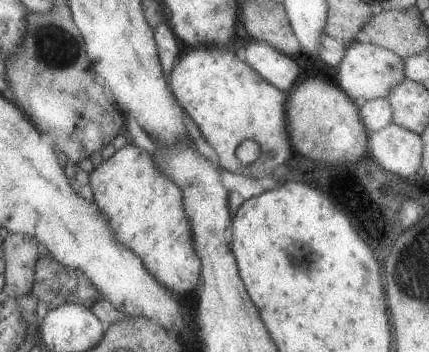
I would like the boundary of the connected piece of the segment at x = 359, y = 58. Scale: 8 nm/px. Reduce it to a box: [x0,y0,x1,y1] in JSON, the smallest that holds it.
[335,38,406,103]

